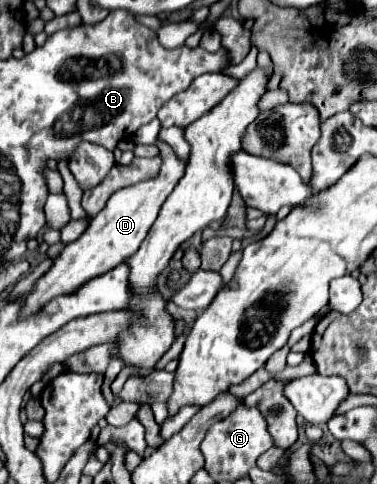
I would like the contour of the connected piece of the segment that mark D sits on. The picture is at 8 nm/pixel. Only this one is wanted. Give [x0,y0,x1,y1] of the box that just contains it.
[19,138,185,318]

